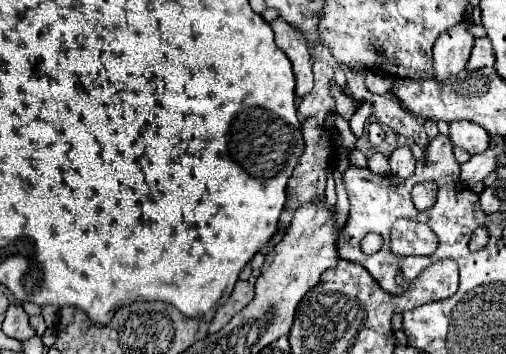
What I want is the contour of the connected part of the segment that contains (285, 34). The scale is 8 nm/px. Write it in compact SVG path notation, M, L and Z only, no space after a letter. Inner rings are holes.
M276 18L274 22L270 22L270 26L272 26L274 34L276 34L278 48L292 62L294 76L296 76L296 90L294 92L296 92L298 98L302 98L304 94L308 94L312 90L312 62L310 62L306 40L304 40L304 36L300 32L296 32L282 18Z

